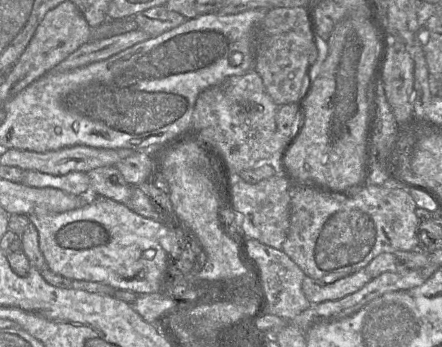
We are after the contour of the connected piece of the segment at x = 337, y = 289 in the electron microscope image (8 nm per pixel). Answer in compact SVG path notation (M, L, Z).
M365 268L355 273L338 273L313 279L305 276L302 290L311 304L342 299L358 290L371 280Z

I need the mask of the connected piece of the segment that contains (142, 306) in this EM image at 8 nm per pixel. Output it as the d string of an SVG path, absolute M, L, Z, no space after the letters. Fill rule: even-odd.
M163 292L137 294L132 308L148 323L157 323L179 309L178 302Z

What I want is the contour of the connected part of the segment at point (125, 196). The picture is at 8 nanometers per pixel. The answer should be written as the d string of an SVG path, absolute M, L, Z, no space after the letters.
M105 166L86 172L90 178L90 191L98 196L127 203L132 193L130 185L115 166Z

